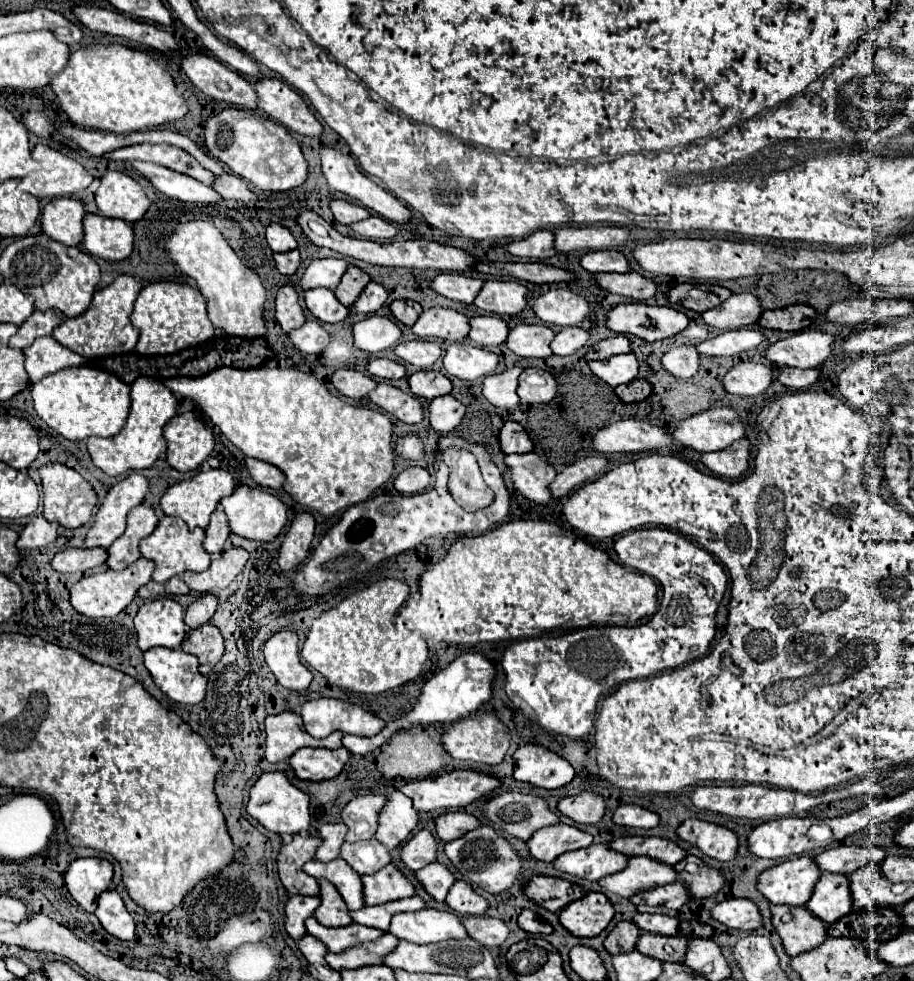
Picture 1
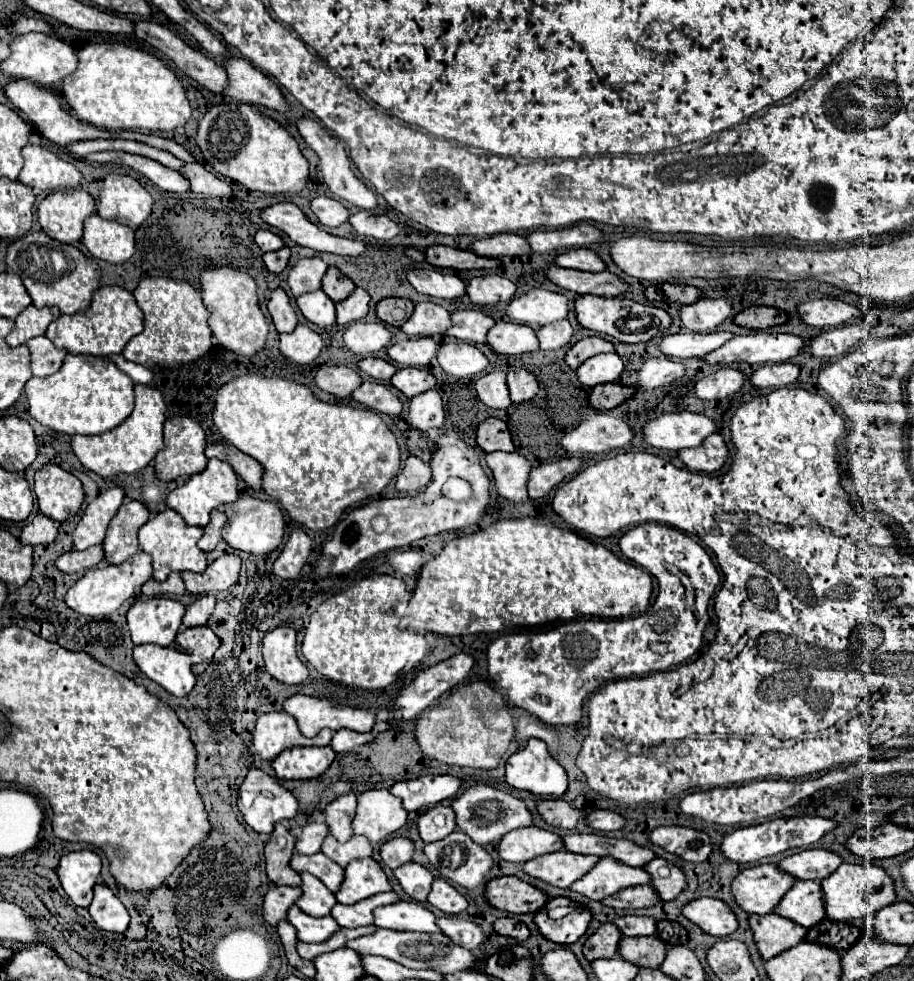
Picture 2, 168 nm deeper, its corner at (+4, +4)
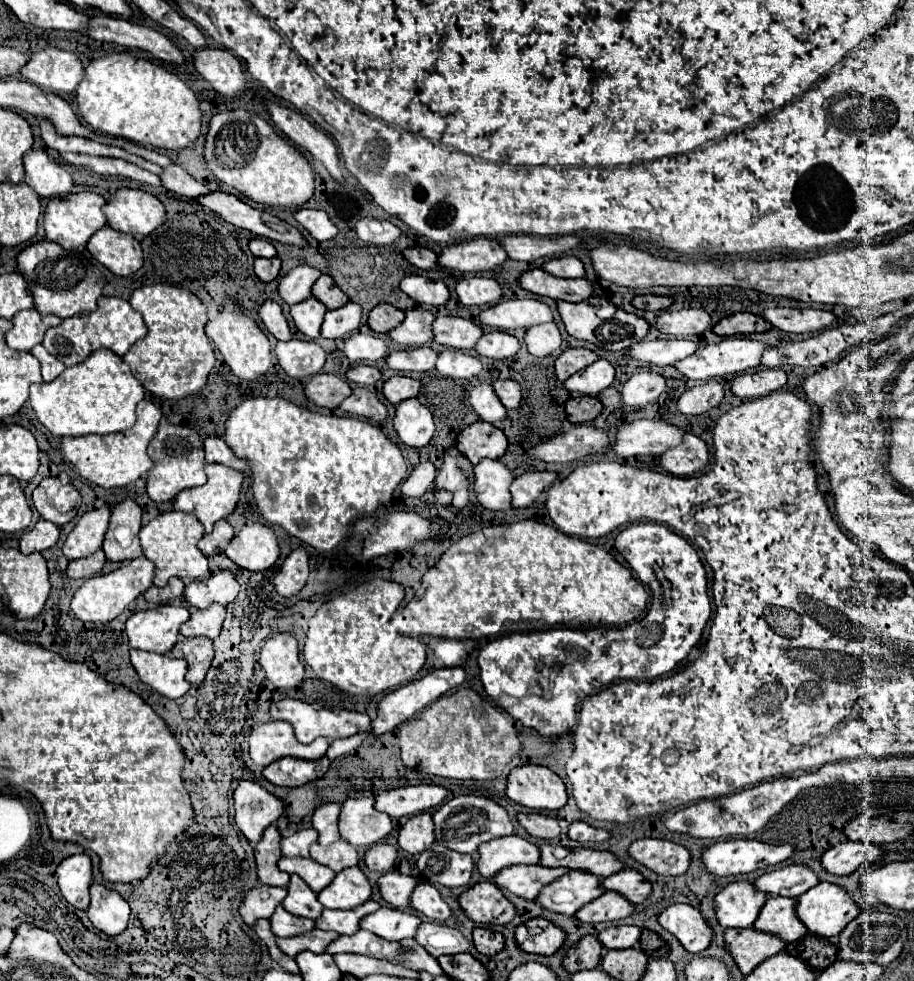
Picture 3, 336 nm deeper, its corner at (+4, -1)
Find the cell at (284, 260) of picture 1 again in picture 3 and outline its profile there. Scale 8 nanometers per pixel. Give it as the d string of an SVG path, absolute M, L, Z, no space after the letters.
M257 258L255 260L255 274L263 280L263 282L271 282L279 276L281 270L281 260L275 258Z

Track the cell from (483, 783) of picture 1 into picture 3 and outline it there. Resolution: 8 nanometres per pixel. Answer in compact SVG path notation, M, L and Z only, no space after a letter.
M435 784L393 788L375 798L375 808L391 818L415 816L425 810L433 810L447 798L447 790Z

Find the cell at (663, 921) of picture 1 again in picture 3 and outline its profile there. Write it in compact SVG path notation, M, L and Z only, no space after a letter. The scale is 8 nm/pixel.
M611 926L611 928L601 930L597 938L609 950L631 948L631 946L637 946L639 944L641 928L637 928L637 926Z

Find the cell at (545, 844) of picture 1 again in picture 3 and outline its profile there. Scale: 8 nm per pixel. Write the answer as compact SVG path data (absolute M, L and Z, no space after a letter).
M511 834L503 838L495 838L485 842L479 848L479 860L477 868L485 880L491 880L497 870L505 866L515 866L515 864L535 864L541 860L539 846L533 842Z

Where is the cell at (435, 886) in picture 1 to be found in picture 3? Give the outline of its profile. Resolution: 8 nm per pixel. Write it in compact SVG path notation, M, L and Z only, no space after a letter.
M387 872L379 878L381 896L391 902L395 908L409 906L409 894L413 894L413 886L417 886L417 878L401 874L401 872Z

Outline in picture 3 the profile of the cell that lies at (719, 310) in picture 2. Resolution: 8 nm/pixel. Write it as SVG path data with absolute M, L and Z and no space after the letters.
M699 308L687 310L663 310L657 316L657 328L675 338L691 338L701 336L705 330L711 328L711 316Z

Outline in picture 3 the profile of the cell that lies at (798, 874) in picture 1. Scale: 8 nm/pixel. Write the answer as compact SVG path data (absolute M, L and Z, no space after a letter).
M731 882L715 896L715 912L725 928L749 928L757 910L767 902L765 894L753 886L753 882Z

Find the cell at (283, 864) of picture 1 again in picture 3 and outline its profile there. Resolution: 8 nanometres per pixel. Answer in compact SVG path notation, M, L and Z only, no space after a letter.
M275 826L265 828L261 842L255 846L255 860L257 860L257 874L259 880L267 886L287 886L289 874L281 872L277 862L281 858L281 834Z

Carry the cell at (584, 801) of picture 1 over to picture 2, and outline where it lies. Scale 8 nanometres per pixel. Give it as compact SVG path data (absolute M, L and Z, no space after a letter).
M555 799L555 801L539 801L535 805L541 819L555 829L573 829L577 821L583 817L571 803Z

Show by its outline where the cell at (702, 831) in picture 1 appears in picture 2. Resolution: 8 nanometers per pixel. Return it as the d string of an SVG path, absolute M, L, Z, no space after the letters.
M657 827L649 833L649 843L689 863L701 863L711 855L711 839L689 827Z

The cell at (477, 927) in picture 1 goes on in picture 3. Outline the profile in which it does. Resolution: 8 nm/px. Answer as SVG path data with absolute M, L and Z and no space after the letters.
M423 922L419 926L415 938L433 956L469 952L469 946L471 946L471 942L457 928L451 928L445 924L435 924L435 922Z

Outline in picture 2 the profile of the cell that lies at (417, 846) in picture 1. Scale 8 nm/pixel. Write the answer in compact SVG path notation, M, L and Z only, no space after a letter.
M393 837L381 845L381 859L387 867L397 869L413 857L413 841L405 837Z

